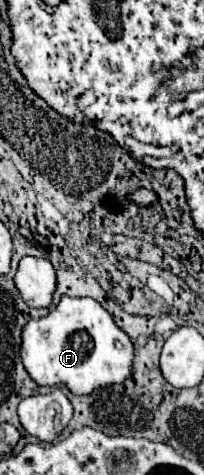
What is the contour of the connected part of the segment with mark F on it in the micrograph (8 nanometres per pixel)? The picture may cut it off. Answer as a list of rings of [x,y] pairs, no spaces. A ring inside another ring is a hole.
[[[62,296],[60,304],[50,310],[48,316],[40,320],[30,320],[26,324],[26,330],[22,332],[22,362],[40,386],[54,386],[64,384],[68,390],[76,396],[92,394],[94,390],[108,388],[112,384],[124,384],[132,376],[132,362],[134,362],[134,344],[130,336],[116,326],[112,316],[94,300],[94,298],[70,298]],[[116,342],[122,344],[122,348],[116,348]]]

